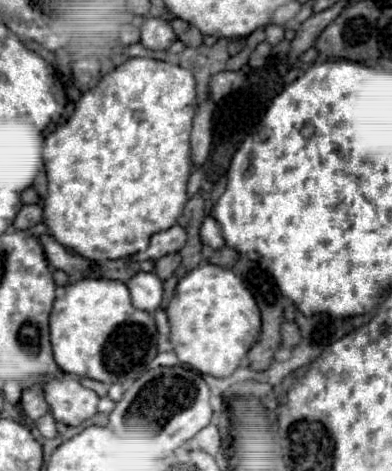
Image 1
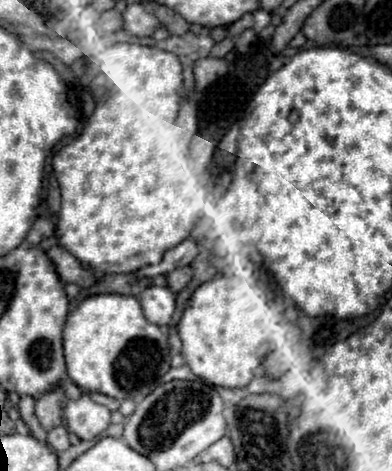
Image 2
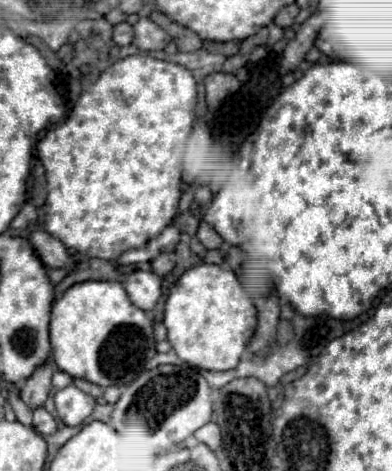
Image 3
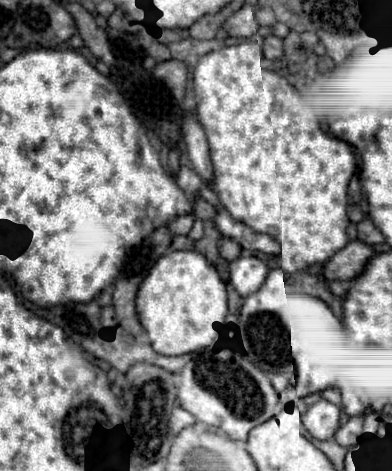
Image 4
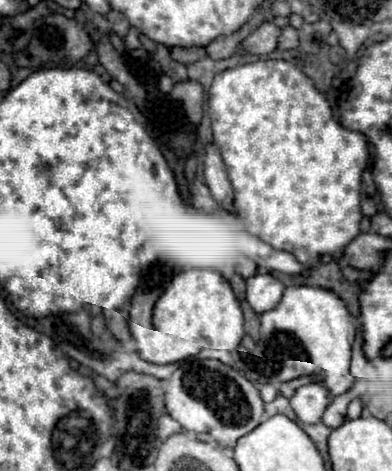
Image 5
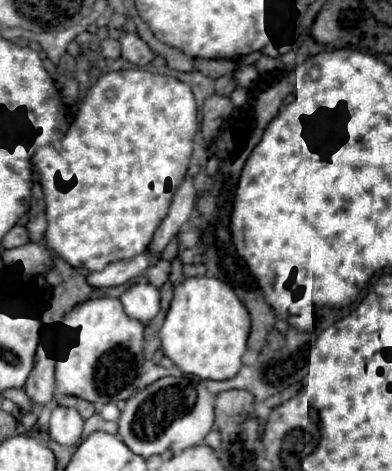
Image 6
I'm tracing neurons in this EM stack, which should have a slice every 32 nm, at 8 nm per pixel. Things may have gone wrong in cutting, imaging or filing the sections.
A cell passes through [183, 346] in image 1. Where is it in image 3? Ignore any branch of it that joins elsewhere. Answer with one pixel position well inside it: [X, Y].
[210, 320]

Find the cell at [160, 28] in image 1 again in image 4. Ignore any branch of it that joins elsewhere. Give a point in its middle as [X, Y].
[246, 22]

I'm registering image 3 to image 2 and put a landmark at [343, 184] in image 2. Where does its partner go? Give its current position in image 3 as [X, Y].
[356, 198]

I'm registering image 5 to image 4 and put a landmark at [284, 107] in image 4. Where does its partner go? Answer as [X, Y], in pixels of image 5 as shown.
[297, 97]

